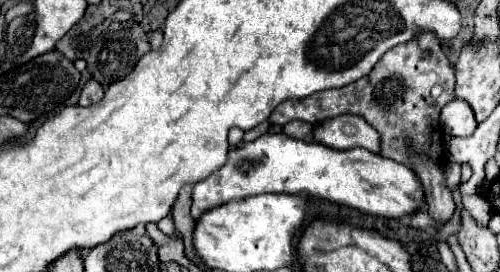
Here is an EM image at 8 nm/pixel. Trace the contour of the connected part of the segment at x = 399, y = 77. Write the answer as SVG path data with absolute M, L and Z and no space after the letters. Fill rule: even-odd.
M427 34L391 48L381 56L379 64L375 64L375 68L365 78L347 84L347 88L319 92L319 96L309 96L307 100L287 100L279 104L279 108L275 108L271 114L271 122L281 126L291 120L319 124L341 114L363 116L381 134L379 154L383 158L411 166L409 150L413 154L427 154L429 158L435 156L435 162L443 158L443 132L439 112L451 100L455 100L455 70L441 50L439 40ZM437 86L439 96L431 96Z

